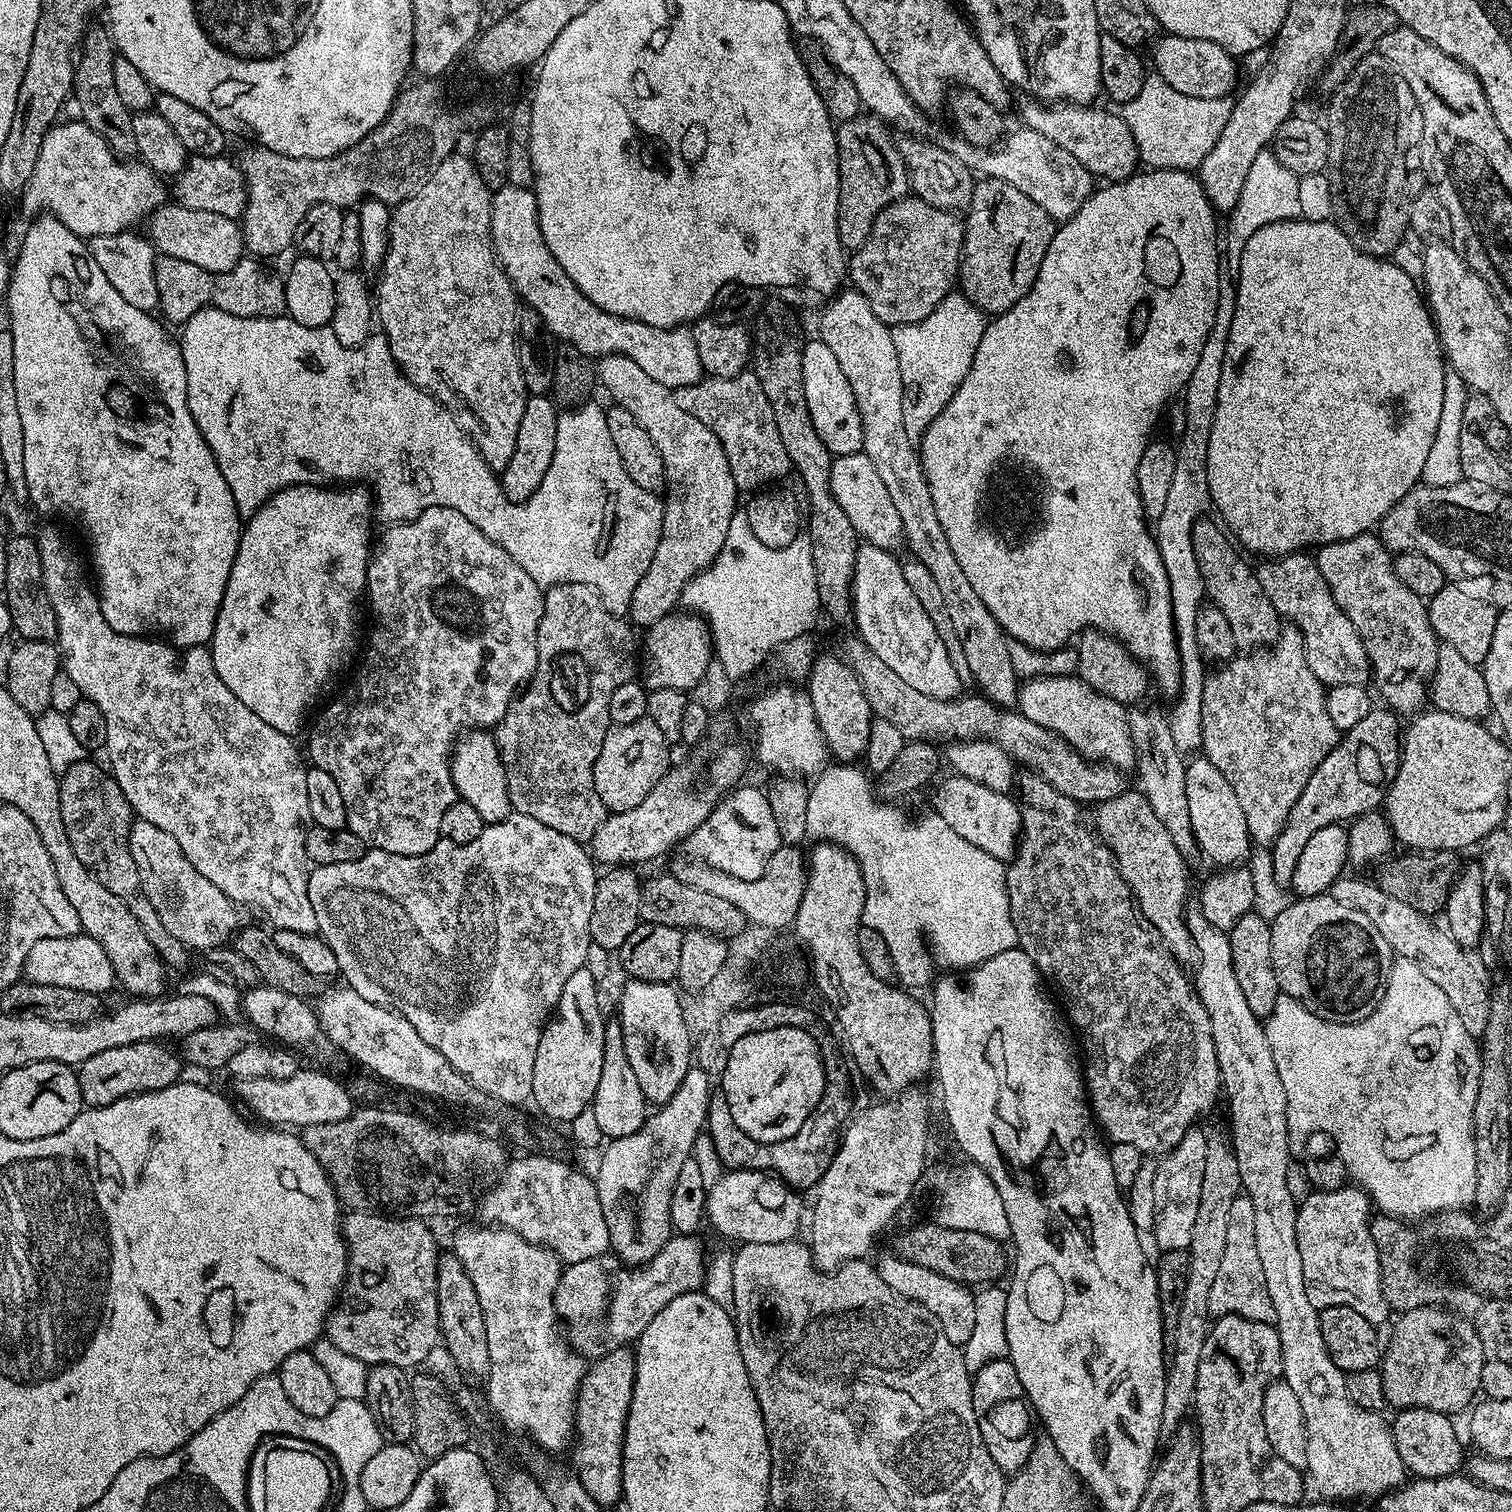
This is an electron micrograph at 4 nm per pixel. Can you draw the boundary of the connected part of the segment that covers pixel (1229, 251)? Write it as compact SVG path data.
M1265 150L1254 158L1250 171L1246 173L1246 182L1242 185L1242 194L1238 197L1238 206L1234 206L1228 220L1228 248L1226 244L1227 267L1236 270L1240 267L1242 250L1250 234L1258 234L1262 226L1270 226L1283 220L1299 220L1302 217L1301 201L1298 198L1298 186L1301 177L1295 176L1271 150Z

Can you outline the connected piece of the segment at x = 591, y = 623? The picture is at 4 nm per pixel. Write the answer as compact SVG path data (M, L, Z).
M554 584L544 592L544 609L538 626L538 666L536 672L523 691L512 701L506 714L494 729L496 745L506 770L508 793L512 799L513 813L538 818L538 822L550 826L550 830L558 830L558 834L566 834L566 838L574 838L581 842L591 841L593 834L598 830L598 826L602 826L606 809L602 798L598 798L598 790L594 790L594 762L598 762L598 750L602 750L602 738L606 738L609 728L613 725L610 718L610 698L613 696L614 690L618 690L618 686L622 686L622 682L633 679L634 673L632 671L635 668L637 671L638 668L638 660L636 664L636 636L632 631L634 631L633 625L617 613L606 610L606 606L600 601L599 594L588 584Z

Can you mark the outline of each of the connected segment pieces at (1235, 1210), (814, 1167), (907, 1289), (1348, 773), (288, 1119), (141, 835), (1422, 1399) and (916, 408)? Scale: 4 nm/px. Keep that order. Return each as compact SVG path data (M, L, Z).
M1238 1195L1230 1205L1230 1222L1226 1229L1226 1250L1214 1286L1210 1286L1210 1313L1213 1317L1242 1316L1254 1322L1275 1325L1276 1311L1270 1294L1266 1294L1266 1278L1258 1259L1258 1245L1254 1239L1254 1202L1246 1195Z
M846 1078L842 1100L838 1102L822 1102L817 1106L820 1114L810 1114L802 1126L802 1136L794 1134L782 1142L758 1142L756 1140L756 1167L762 1166L762 1172L779 1176L793 1190L815 1189L821 1178L830 1170L830 1162L834 1162L834 1154L840 1149L842 1133L853 1115L854 1078Z
M897 1254L884 1256L875 1261L874 1267L878 1278L890 1286L898 1294L926 1306L938 1322L942 1322L942 1330L946 1330L946 1338L950 1342L963 1346L970 1340L974 1331L974 1292L969 1285L959 1284L950 1278L942 1278L942 1274L934 1274L934 1270L926 1270L922 1266L914 1266L914 1262L906 1262Z
M1373 710L1362 718L1355 726L1350 726L1350 730L1341 735L1340 741L1333 746L1330 754L1322 758L1322 762L1310 774L1302 794L1298 794L1298 802L1290 810L1288 820L1282 826L1276 841L1270 845L1272 852L1272 880L1276 884L1291 885L1294 878L1294 869L1298 866L1298 858L1302 855L1302 849L1306 847L1306 842L1314 835L1314 830L1322 830L1322 826L1338 824L1351 821L1358 816L1367 816L1375 813L1384 803L1384 793L1388 791L1388 785L1398 774L1400 765L1400 742L1402 739L1402 724L1399 724L1397 713L1391 710Z
M301 1070L294 1074L294 1078L275 1080L266 1075L262 1078L237 1079L235 1083L236 1092L240 1095L239 1103L272 1126L291 1126L303 1130L306 1126L318 1126L322 1122L342 1122L342 1118L354 1111L351 1091L324 1072Z
M139 818L133 819L128 840L129 850L138 866L141 888L150 898L155 913L162 918L164 927L189 950L220 948L227 940L229 943L238 928L237 905L232 903L229 896L222 894L222 890L218 890L210 878L202 878L202 874L190 866L182 854L182 846L178 846L178 842L174 842L166 830L158 830L154 822Z
M1435 1304L1411 1308L1395 1318L1392 1337L1388 1340L1388 1348L1386 1344L1383 1349L1378 1365L1385 1401L1393 1404L1396 1410L1429 1408L1435 1412L1457 1414L1464 1407L1467 1409L1480 1392L1482 1366L1486 1359L1475 1326Z
M959 290L949 292L946 298L942 298L942 302L930 313L926 318L922 318L922 322L914 322L913 324L898 324L892 328L892 337L894 338L894 350L898 350L898 370L902 370L902 386L904 387L904 401L902 402L902 419L906 421L906 434L910 434L913 442L919 441L924 431L930 426L930 422L934 422L934 418L938 418L938 414L942 414L942 410L946 406L946 402L950 402L950 398L954 398L954 394L958 390L958 386L962 386L962 382L966 378L966 374L970 370L970 366L974 362L974 354L978 350L978 342L982 342L982 334L986 327L985 313L981 312L978 306L974 306L974 302L970 302L968 297Z

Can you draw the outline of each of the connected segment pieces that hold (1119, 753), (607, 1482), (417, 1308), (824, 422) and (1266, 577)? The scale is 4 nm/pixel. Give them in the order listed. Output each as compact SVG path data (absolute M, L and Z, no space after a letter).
M1079 675L1033 676L1032 679L1025 679L1020 686L1018 711L1030 718L1030 722L1038 722L1038 726L1061 736L1087 760L1107 762L1121 770L1135 769L1136 756L1128 710L1125 705L1095 692Z
M631 1347L619 1348L595 1361L585 1371L576 1395L576 1426L571 1445L572 1464L576 1476L586 1486L586 1494L601 1506L621 1503L622 1446L626 1418L632 1401L636 1377L636 1354Z
M355 1210L343 1217L344 1245L348 1247L348 1275L344 1277L340 1298L324 1324L324 1336L343 1353L358 1358L367 1366L389 1364L412 1370L420 1366L415 1364L422 1363L436 1347L441 1347L438 1262L442 1252L436 1249L435 1234L424 1224L427 1223L420 1218Z
M819 338L809 339L804 345L802 382L806 386L806 406L810 406L810 422L814 422L818 438L822 438L833 457L863 452L864 431L858 406L854 402L854 390L850 390L850 382L846 382L846 374L842 374L842 366L838 366L830 346L826 346Z
M1307 551L1289 552L1287 556L1265 559L1255 565L1258 582L1262 582L1262 590L1266 590L1266 598L1278 610L1285 621L1299 628L1304 636L1304 653L1310 670L1314 670L1314 678L1318 678L1326 686L1334 684L1369 683L1372 667L1366 654L1366 646L1354 630L1354 622L1346 618L1342 606L1334 602L1334 594L1330 594L1330 586L1326 578L1322 578L1322 570L1318 570L1315 559Z

